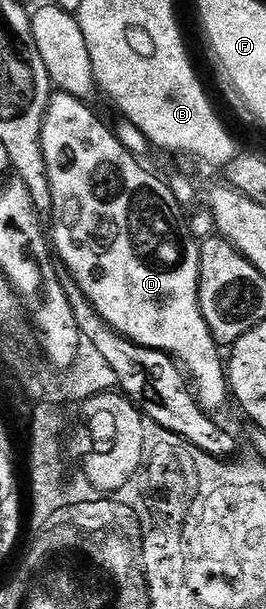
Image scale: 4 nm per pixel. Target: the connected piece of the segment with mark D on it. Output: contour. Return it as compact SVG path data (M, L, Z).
M58 90L51 95L50 104L44 114L41 142L48 182L52 190L52 206L48 213L48 236L52 241L53 251L56 253L61 267L69 272L70 277L78 283L80 290L100 314L100 318L104 318L104 322L108 322L111 328L115 328L120 335L127 336L132 342L145 348L155 348L174 357L175 361L188 373L189 379L196 389L198 405L205 412L218 414L218 411L226 404L226 396L228 400L228 372L224 367L223 357L222 360L218 357L220 346L212 338L212 334L208 330L208 322L204 322L198 301L198 275L200 274L200 254L202 253L199 237L196 238L190 233L190 228L186 225L187 213L178 204L167 181L163 177L153 176L142 165L145 163L139 157L134 156L121 145L121 142L117 140L115 129L111 125L106 125L88 105L90 104L85 99L78 99L70 93Z

